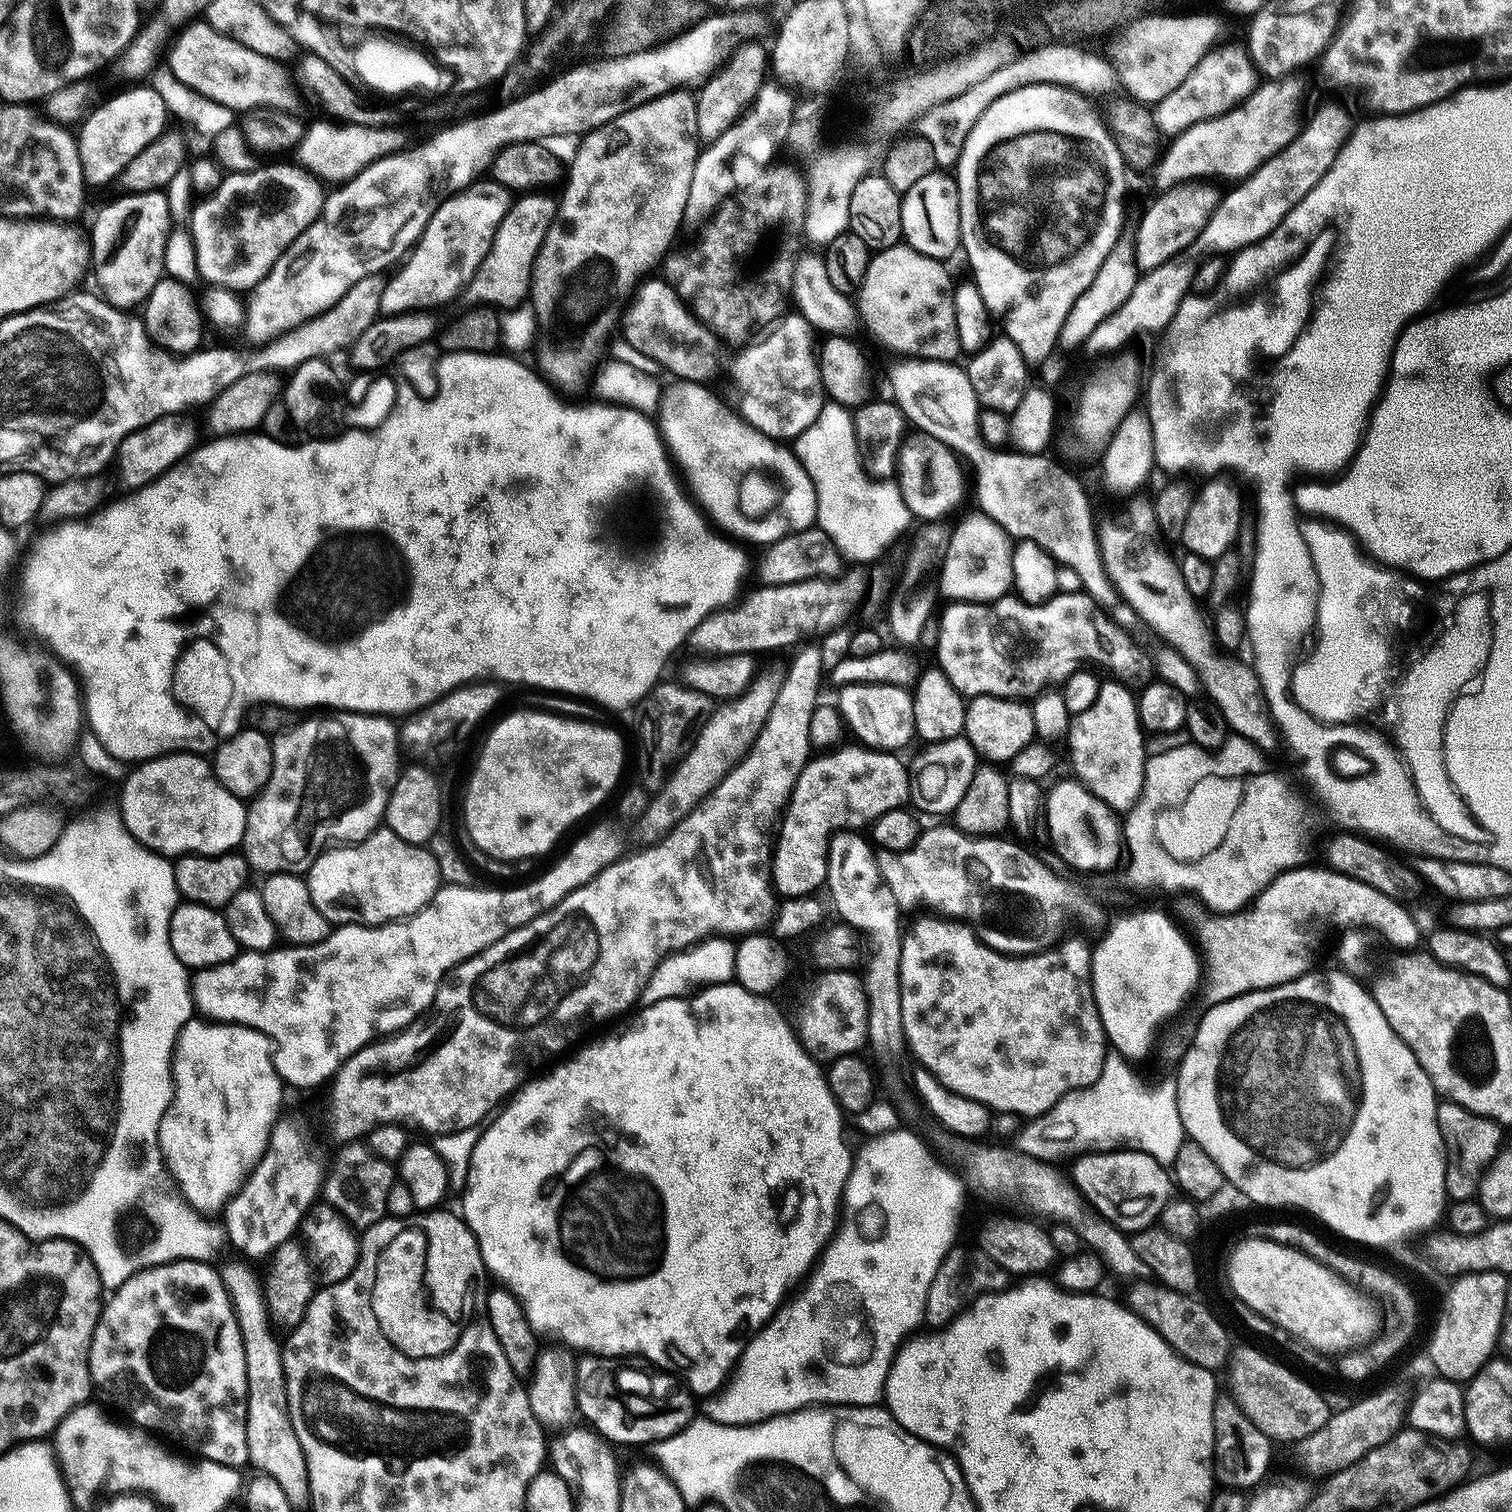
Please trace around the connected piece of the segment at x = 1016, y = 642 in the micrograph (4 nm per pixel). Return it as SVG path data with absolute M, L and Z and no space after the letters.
M1081 590L1062 592L1051 596L1044 604L1028 604L1015 594L1007 594L991 604L948 602L940 616L940 637L936 640L938 667L965 698L973 696L1007 696L1009 698L1035 698L1054 680L1062 682L1070 674L1081 671L1082 666L1101 664L1109 668L1113 677L1132 682L1146 664L1146 656L1131 641L1093 596Z

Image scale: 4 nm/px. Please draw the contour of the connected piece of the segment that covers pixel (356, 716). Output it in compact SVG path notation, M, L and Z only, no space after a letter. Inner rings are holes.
M343 710L313 716L313 720L301 719L289 732L271 737L272 773L260 795L247 805L242 855L249 869L257 868L260 874L304 874L325 848L337 842L365 840L381 827L392 788L402 771L402 736L395 719Z

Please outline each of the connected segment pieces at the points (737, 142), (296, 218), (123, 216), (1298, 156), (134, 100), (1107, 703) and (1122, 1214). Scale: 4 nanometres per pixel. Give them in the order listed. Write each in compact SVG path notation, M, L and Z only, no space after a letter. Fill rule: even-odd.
M765 82L758 90L756 99L733 127L701 151L694 166L694 182L690 182L688 212L691 215L707 217L725 197L737 191L736 176L728 169L728 163L735 156L745 156L748 160L768 164L772 160L772 155L779 150L780 144L785 143L787 131L790 130L794 99L792 100L793 93L787 87L776 84Z
M291 162L292 164L268 164L265 166L257 166L252 172L234 172L228 175L225 175L224 181L220 183L211 194L205 195L204 200L200 205L198 203L191 209L191 219L190 219L190 233L192 236L194 250L197 252L197 270L199 272L199 279L201 281L206 281L209 285L218 287L218 288L229 288L233 290L241 290L240 288L245 288L245 290L251 290L256 287L256 284L262 282L267 276L267 272L271 270L271 267L274 266L274 262L277 262L278 258L286 250L288 246L311 223L319 218L320 211L323 210L323 204L326 195L326 188L321 181L317 180L312 173L307 172L305 168L301 168L299 163Z
M163 191L120 194L117 200L102 205L92 220L90 268L94 276L96 272L96 280L100 283L99 291L102 293L103 299L113 304L114 307L125 310L135 309L135 304L136 307L143 305L154 290L154 286L158 286L158 282L165 275L163 254L166 251L167 238L173 229L174 221L171 218L170 206L167 205L167 198Z
M1322 108L1301 127L1301 132L1293 138L1280 153L1274 154L1249 176L1239 181L1227 193L1221 195L1220 204L1214 210L1208 225L1191 246L1191 255L1203 258L1213 254L1235 254L1241 248L1249 248L1266 238L1322 182L1326 170L1334 166L1334 158L1342 150L1354 127L1348 113L1340 108Z
M150 86L128 87L132 88L97 104L96 109L79 125L76 145L82 158L85 185L108 184L111 180L113 183L126 166L130 166L130 162L166 130L167 124L164 123L170 120L166 102Z
M1105 679L1094 706L1075 716L1066 734L1066 740L1072 743L1075 779L1116 814L1131 812L1143 793L1146 733L1140 726L1137 697L1128 688L1131 687L1119 679Z
M1127 1150L1085 1152L1075 1157L1071 1164L1071 1183L1090 1205L1091 1211L1125 1234L1153 1227L1159 1221L1160 1211L1174 1196L1174 1180L1169 1169L1150 1158L1150 1154Z

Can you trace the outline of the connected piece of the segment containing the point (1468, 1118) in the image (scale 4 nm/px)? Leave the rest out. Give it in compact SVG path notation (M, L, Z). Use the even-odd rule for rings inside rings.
M1451 1102L1437 1103L1436 1117L1438 1130L1442 1134L1442 1142L1448 1155L1448 1169L1446 1170L1448 1200L1473 1199L1479 1193L1485 1170L1491 1167L1494 1158L1500 1153L1505 1143L1505 1129L1495 1120L1474 1114Z

